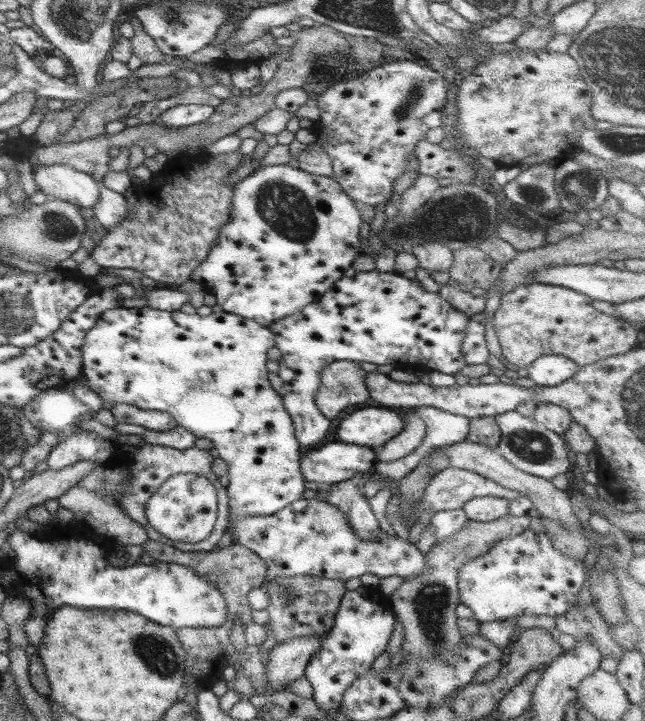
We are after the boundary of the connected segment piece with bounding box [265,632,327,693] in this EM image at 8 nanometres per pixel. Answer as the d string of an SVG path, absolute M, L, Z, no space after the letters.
M313 634L313 636L301 636L291 638L275 646L268 652L268 662L265 664L265 686L269 686L274 692L285 682L292 682L304 676L304 668L315 653L319 653L320 640L327 637L325 634Z

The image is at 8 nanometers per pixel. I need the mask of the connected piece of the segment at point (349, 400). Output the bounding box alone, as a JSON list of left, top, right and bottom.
[315,361,369,420]

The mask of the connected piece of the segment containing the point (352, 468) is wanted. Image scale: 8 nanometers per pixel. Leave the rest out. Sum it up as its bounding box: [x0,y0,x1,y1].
[299,441,374,486]

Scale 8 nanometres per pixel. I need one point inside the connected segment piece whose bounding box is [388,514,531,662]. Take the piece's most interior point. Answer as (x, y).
(424, 604)

